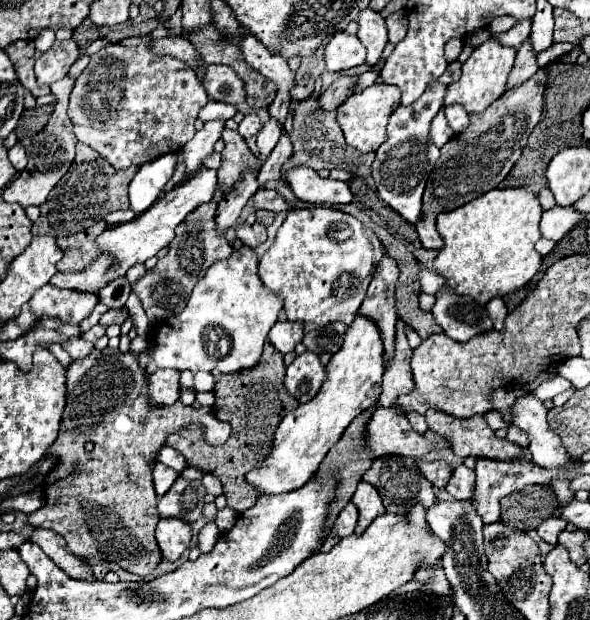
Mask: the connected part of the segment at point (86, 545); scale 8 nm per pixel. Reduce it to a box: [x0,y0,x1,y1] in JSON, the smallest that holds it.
[27,348,231,576]

